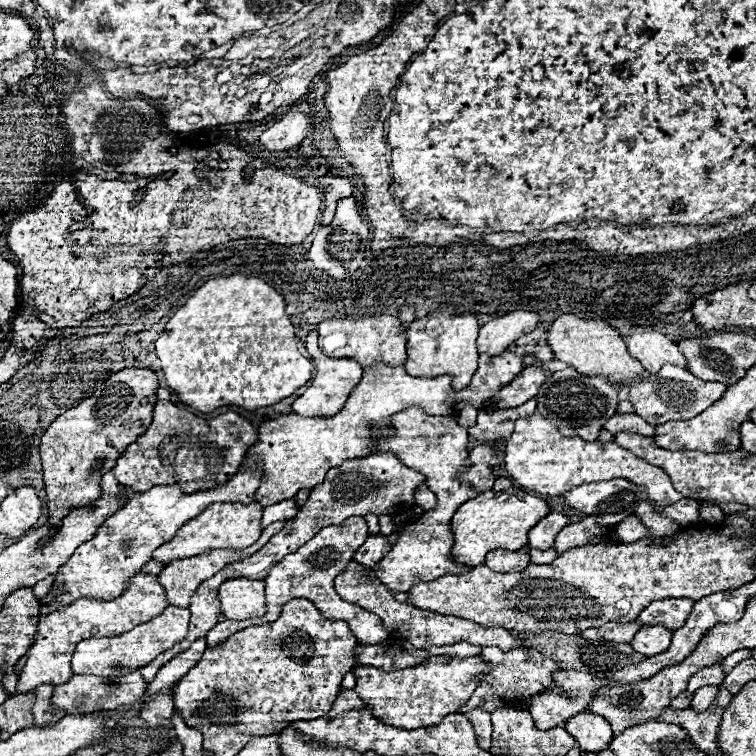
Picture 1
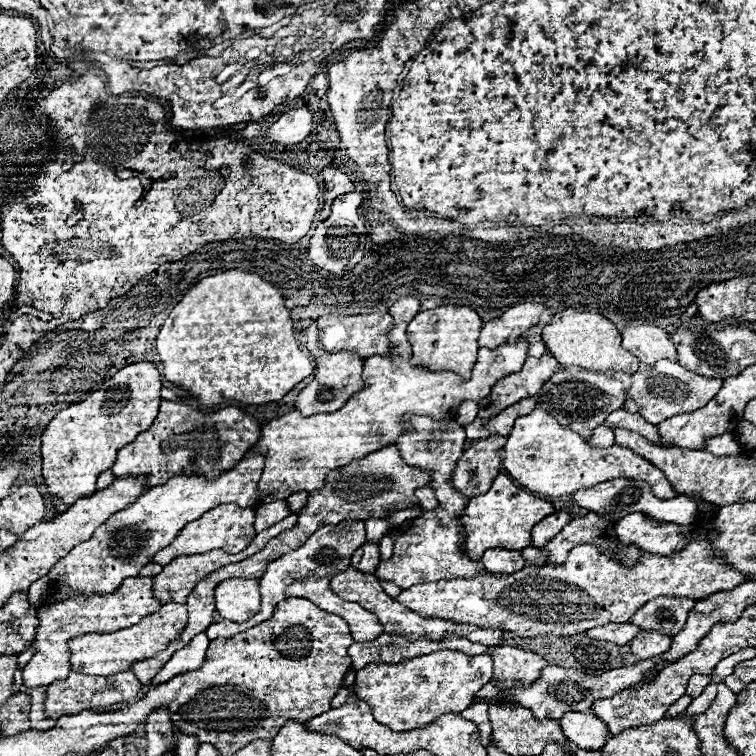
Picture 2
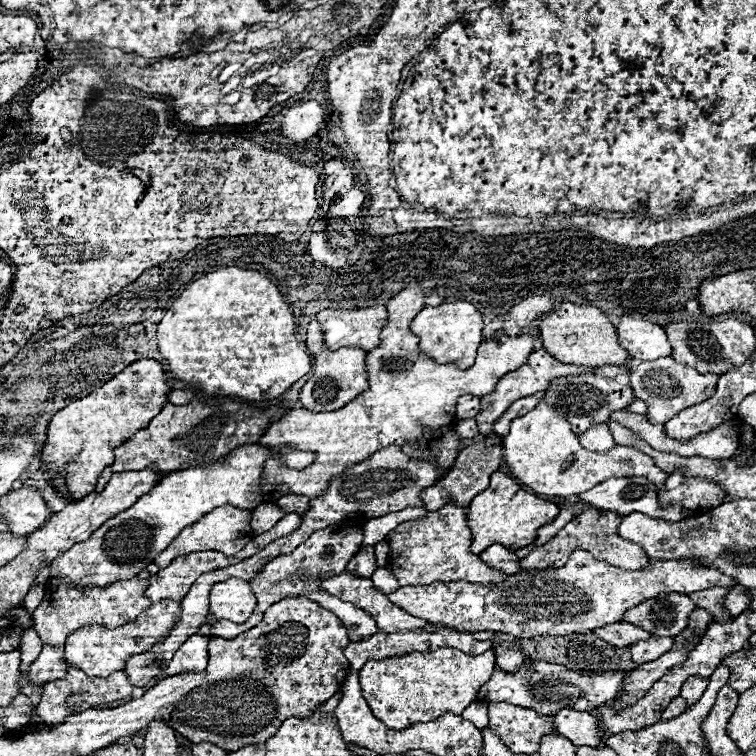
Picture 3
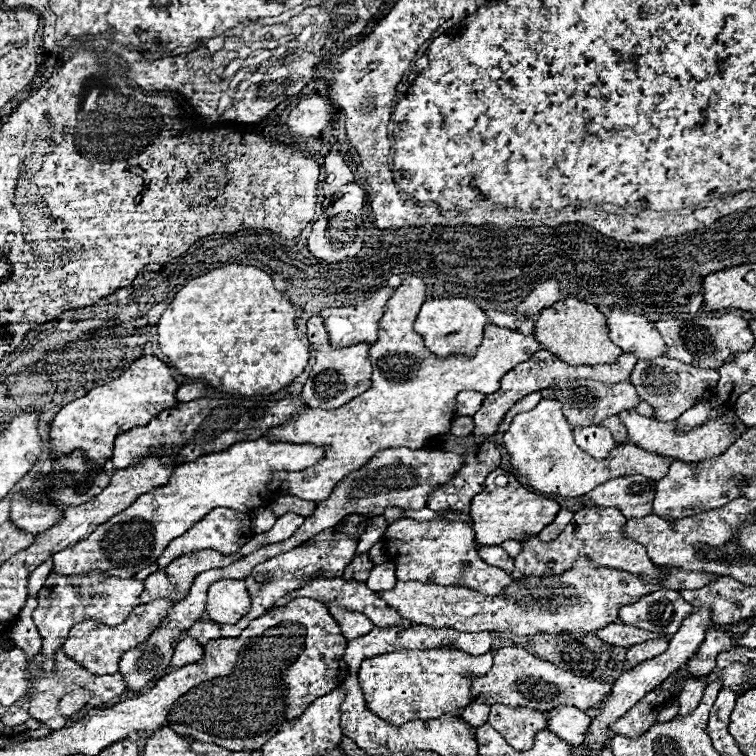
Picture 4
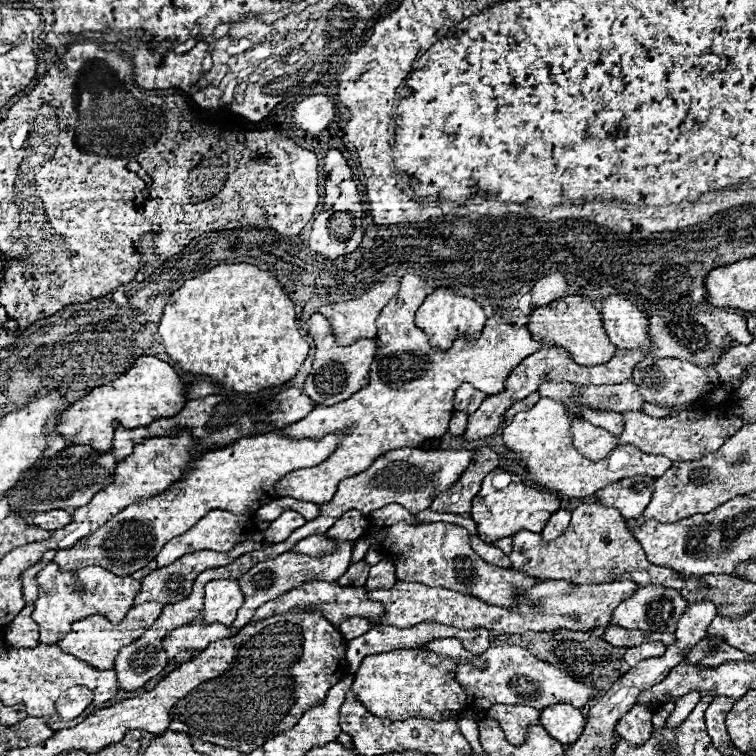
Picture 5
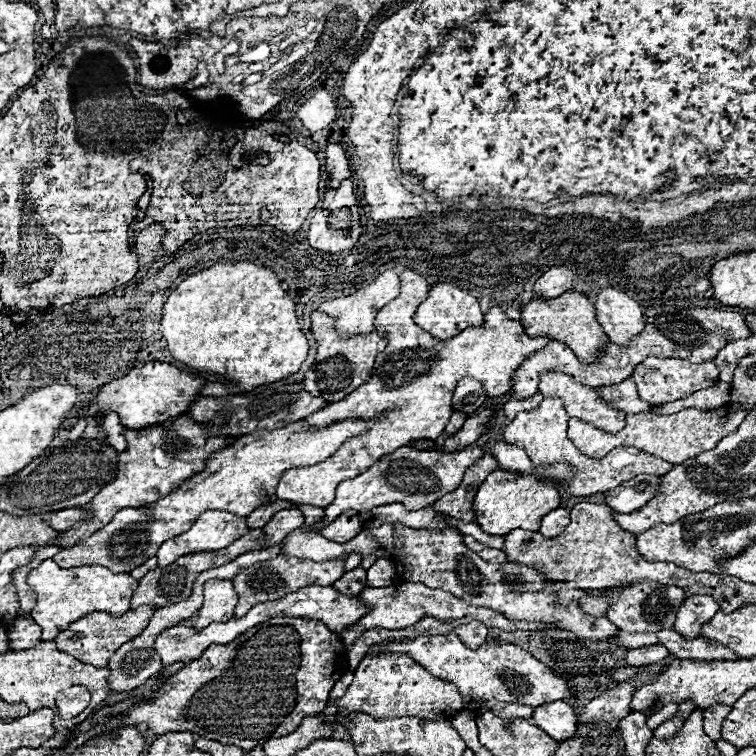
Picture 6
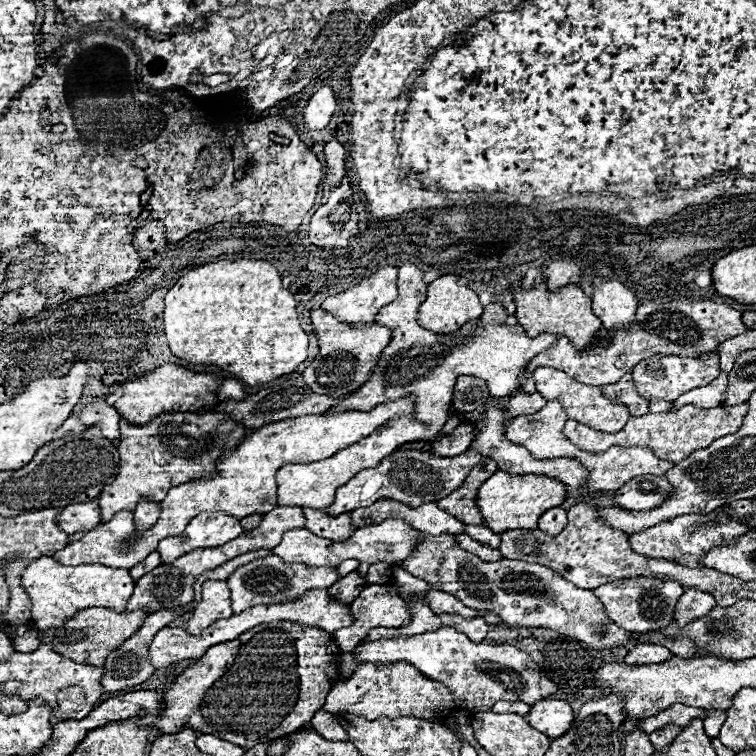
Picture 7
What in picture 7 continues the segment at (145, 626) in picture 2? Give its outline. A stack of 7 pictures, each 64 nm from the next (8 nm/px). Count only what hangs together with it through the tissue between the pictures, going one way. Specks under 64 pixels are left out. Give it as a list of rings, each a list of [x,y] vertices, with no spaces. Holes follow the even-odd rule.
[[[86,608],[78,610],[70,620],[64,622],[60,628],[46,628],[38,630],[40,644],[50,644],[58,654],[66,654],[66,658],[74,658],[74,662],[90,662],[90,666],[102,666],[110,650],[116,650],[122,646],[138,626],[142,626],[142,620],[146,620],[148,612],[134,610],[134,612],[114,612],[110,608]]]

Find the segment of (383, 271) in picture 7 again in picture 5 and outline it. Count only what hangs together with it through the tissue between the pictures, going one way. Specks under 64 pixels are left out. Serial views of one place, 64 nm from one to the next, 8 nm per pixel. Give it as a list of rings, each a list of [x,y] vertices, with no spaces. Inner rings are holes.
[[[388,274],[386,280],[372,284],[358,298],[338,302],[338,304],[326,304],[326,306],[318,308],[318,312],[326,314],[326,318],[330,318],[330,326],[336,336],[336,342],[342,346],[354,342],[356,338],[376,338],[376,318],[378,318],[380,310],[386,306],[386,302],[390,302],[390,298],[394,298],[394,294],[398,292],[398,286],[400,286],[400,278],[394,274]]]

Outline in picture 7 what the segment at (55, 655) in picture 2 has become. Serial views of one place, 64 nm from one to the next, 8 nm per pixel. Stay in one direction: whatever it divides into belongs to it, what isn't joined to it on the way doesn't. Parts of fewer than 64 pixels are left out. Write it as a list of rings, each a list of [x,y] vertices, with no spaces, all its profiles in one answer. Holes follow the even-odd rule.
[[[40,556],[30,562],[22,572],[22,588],[32,600],[32,622],[36,628],[62,626],[70,616],[84,608],[112,608],[126,610],[126,602],[134,590],[136,580],[128,574],[126,568],[108,568],[102,564],[78,564],[62,566],[52,556]]]

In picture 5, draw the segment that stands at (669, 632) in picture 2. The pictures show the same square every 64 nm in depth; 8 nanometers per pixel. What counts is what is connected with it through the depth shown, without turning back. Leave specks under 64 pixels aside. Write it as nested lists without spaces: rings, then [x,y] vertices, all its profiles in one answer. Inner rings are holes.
[[[642,586],[630,598],[622,600],[612,612],[612,624],[628,630],[644,632],[674,632],[676,622],[686,610],[686,600],[674,588]]]

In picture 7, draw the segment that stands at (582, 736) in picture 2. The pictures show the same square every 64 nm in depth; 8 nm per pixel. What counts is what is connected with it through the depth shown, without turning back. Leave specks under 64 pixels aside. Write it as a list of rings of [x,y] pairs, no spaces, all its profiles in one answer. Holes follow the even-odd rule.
[[[540,700],[530,706],[526,722],[548,738],[562,736],[574,720],[572,708],[564,700]]]

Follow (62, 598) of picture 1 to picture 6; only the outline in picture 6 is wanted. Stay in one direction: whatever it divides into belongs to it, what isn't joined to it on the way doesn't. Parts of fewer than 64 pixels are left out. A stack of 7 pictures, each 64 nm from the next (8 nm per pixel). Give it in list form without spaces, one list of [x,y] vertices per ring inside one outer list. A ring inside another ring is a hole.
[[[346,418],[324,428],[308,428],[306,420],[296,420],[276,430],[258,430],[254,434],[244,434],[232,446],[210,454],[206,470],[184,480],[166,498],[150,504],[150,510],[154,514],[152,520],[146,522],[144,514],[140,514],[138,508],[122,508],[104,528],[96,530],[80,544],[58,552],[54,556],[54,562],[58,562],[58,566],[86,566],[90,562],[98,562],[100,566],[108,566],[114,572],[130,572],[136,566],[144,564],[150,556],[156,556],[158,546],[166,542],[166,538],[170,540],[186,532],[192,522],[206,510],[224,510],[236,516],[248,516],[256,508],[272,504],[276,500],[276,484],[284,470],[326,460],[338,450],[338,446],[342,446],[342,442],[366,432],[374,424],[374,420],[376,418]]]

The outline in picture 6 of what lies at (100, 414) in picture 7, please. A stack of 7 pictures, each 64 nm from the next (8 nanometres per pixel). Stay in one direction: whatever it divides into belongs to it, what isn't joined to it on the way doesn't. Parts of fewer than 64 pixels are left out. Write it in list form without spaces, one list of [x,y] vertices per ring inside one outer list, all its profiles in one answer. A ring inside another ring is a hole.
[[[114,412],[102,414],[100,424],[102,424],[102,430],[106,432],[106,442],[110,446],[114,446],[118,452],[124,452],[126,450],[126,438],[124,438],[124,426],[120,424],[118,414],[114,414]]]

